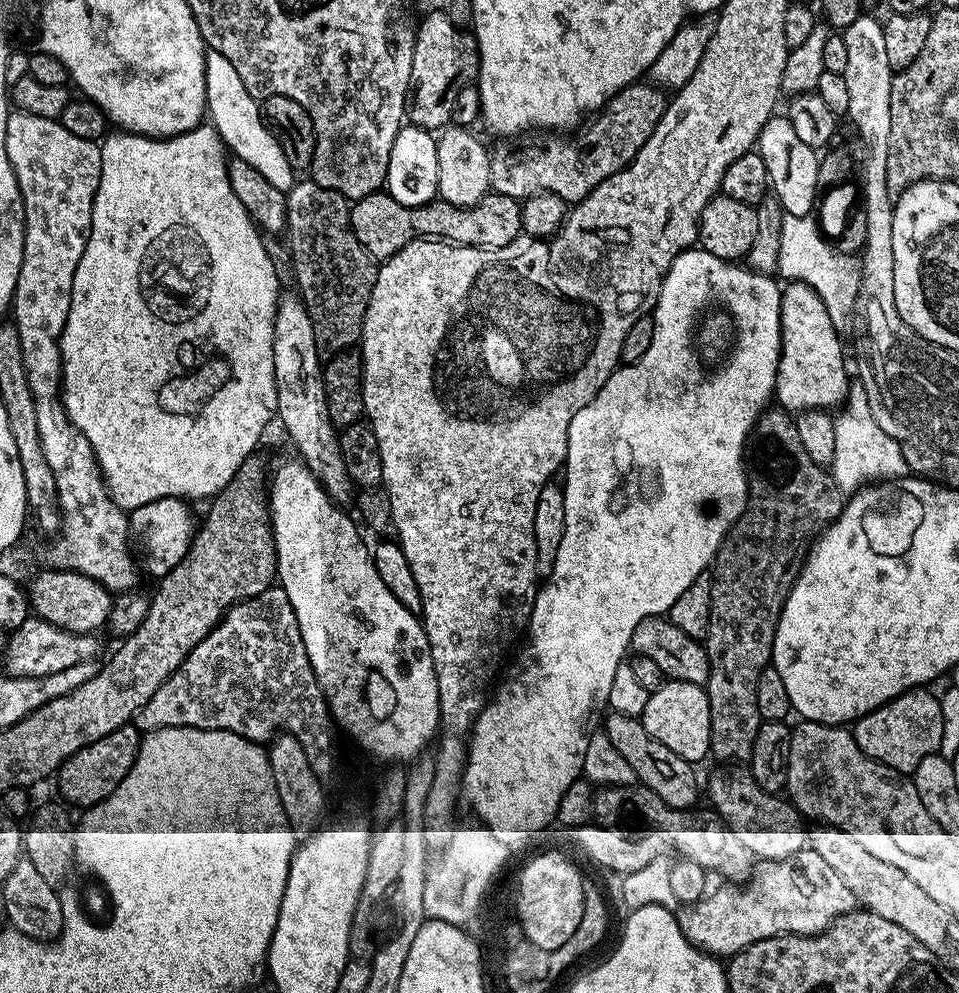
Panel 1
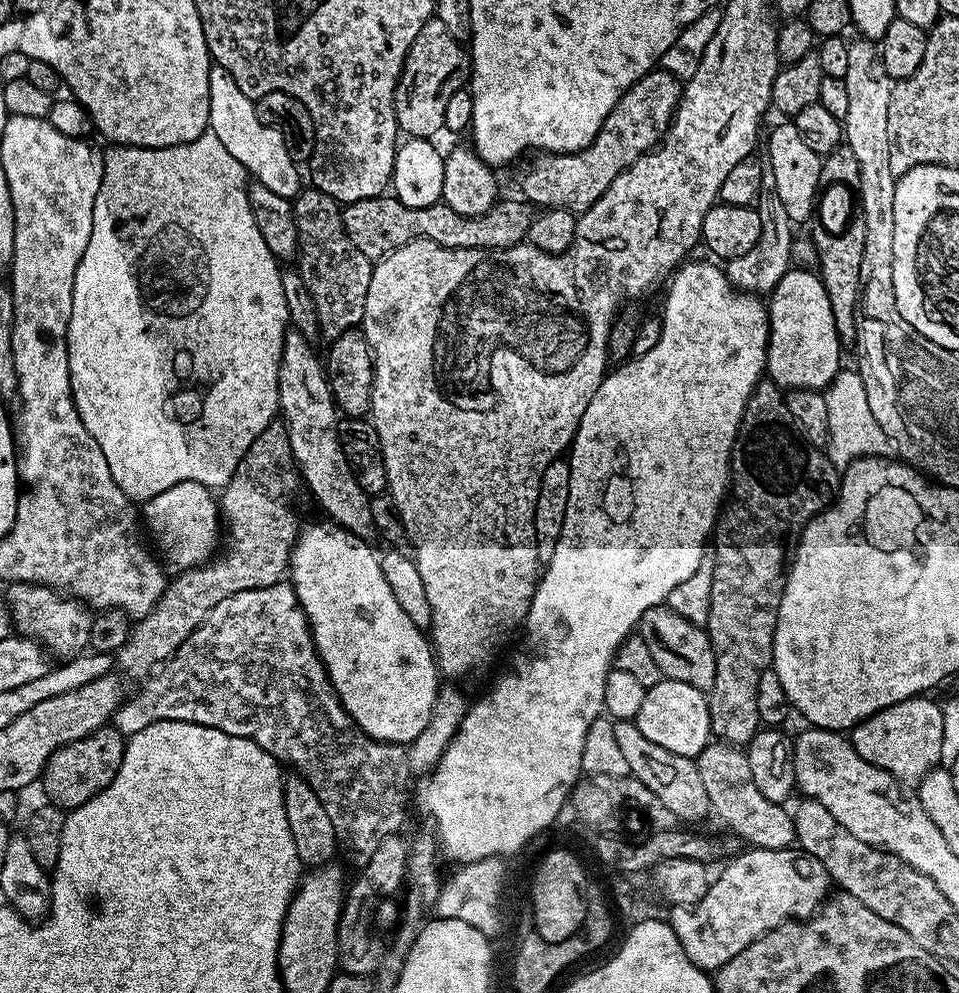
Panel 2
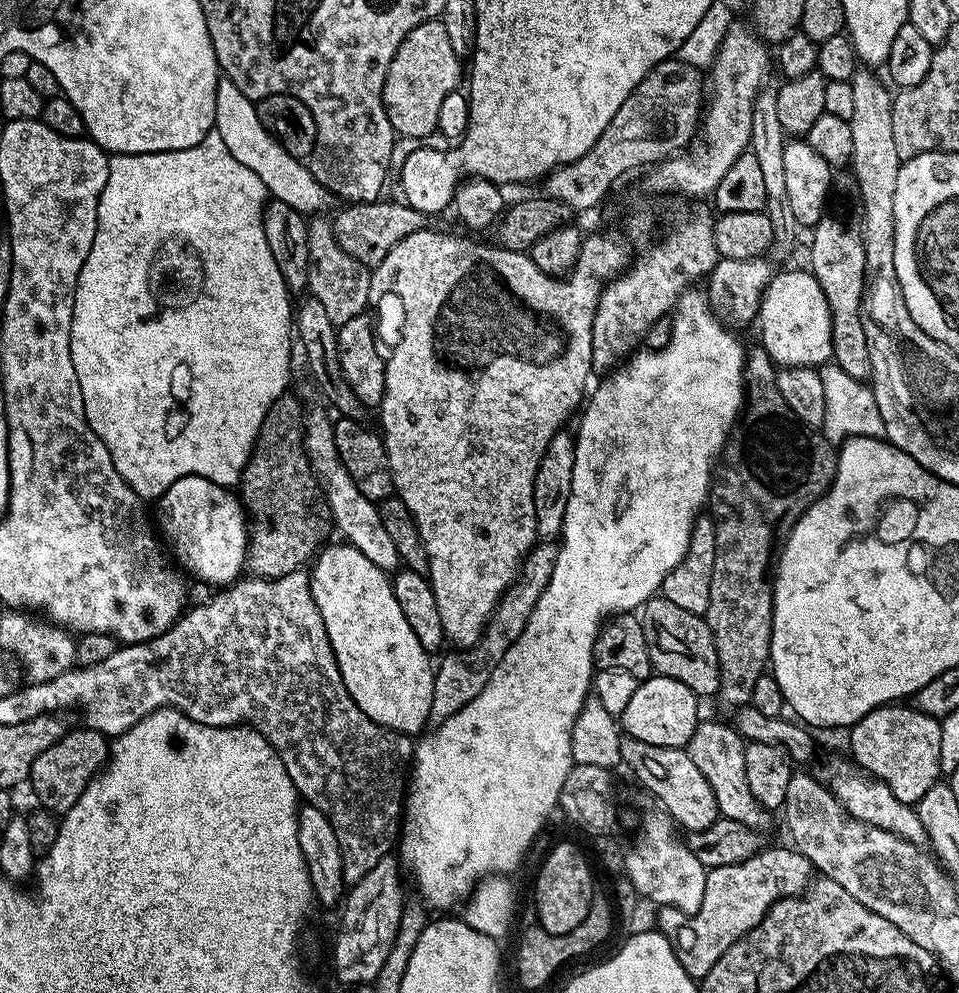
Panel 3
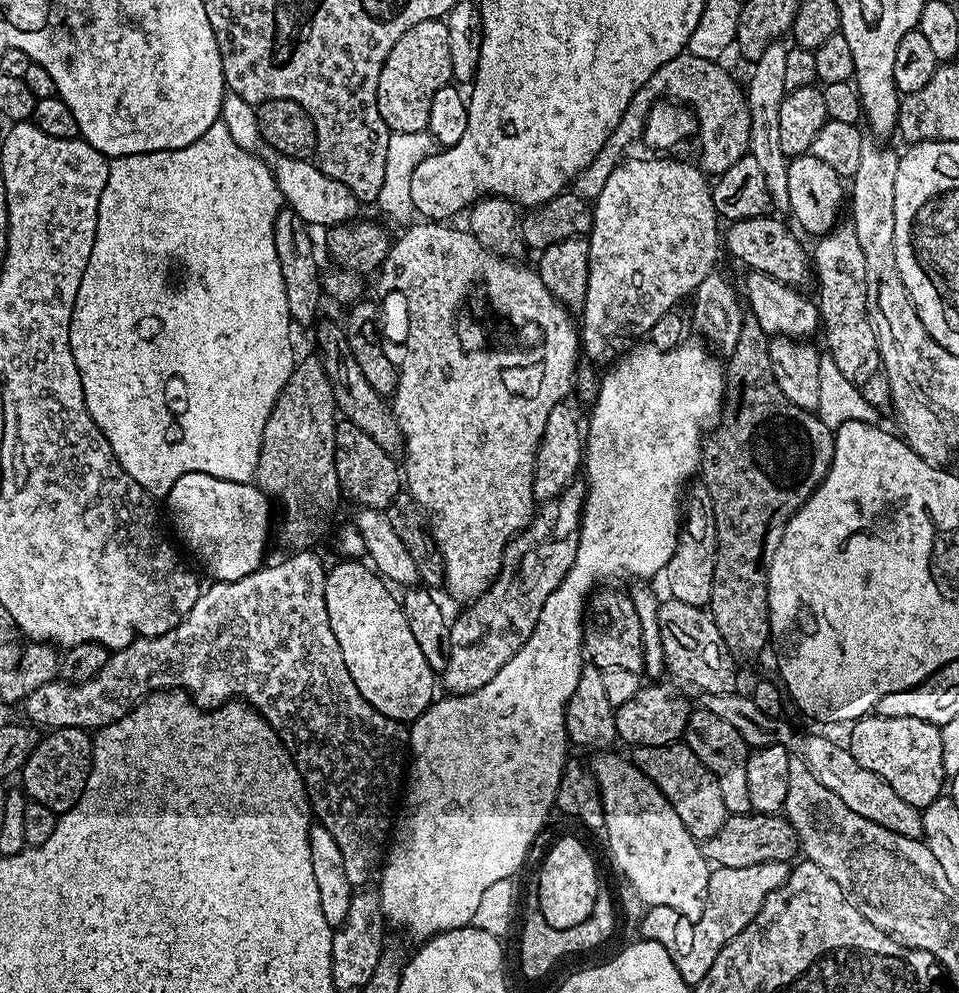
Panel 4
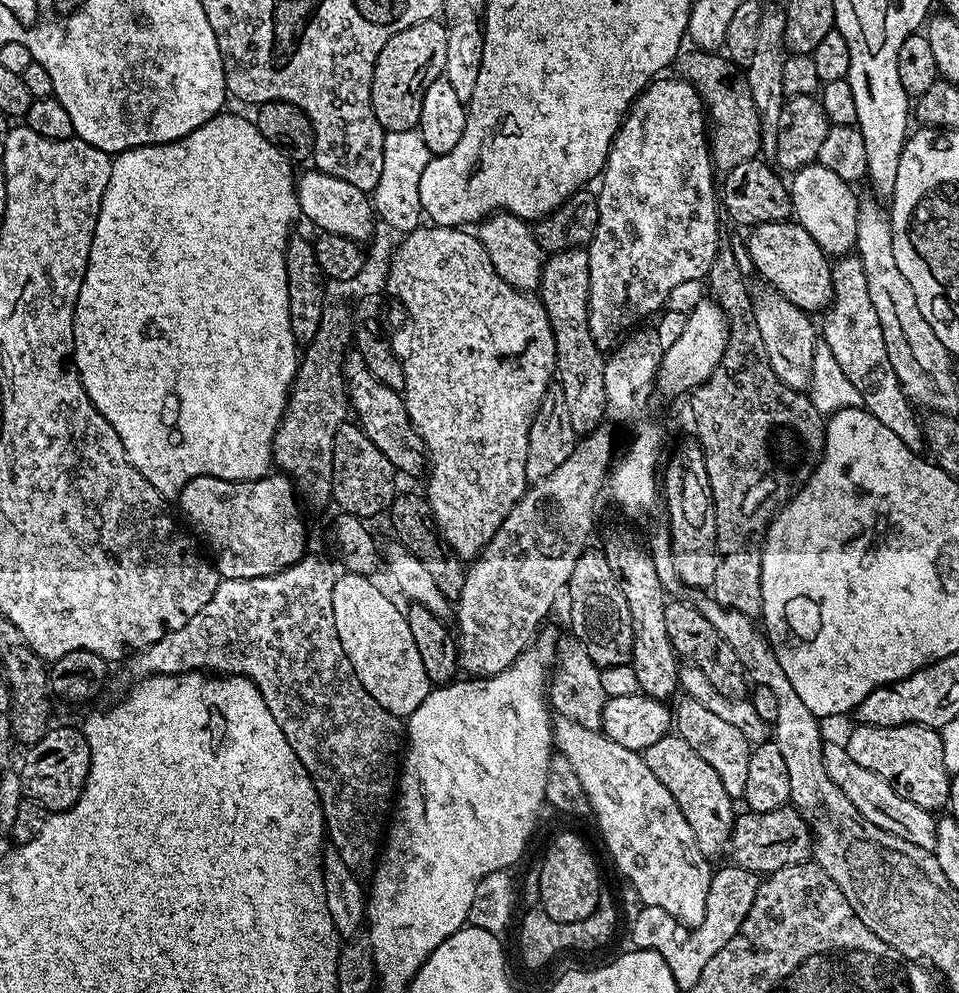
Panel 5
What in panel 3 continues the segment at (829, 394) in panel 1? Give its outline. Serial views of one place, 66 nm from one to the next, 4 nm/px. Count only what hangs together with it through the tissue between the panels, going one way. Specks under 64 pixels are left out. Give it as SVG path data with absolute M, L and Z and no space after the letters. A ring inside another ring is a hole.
M788 270L775 273L771 285L764 289L760 311L757 312L760 324L761 347L764 347L773 363L779 367L821 367L832 357L832 319L824 292L811 271Z

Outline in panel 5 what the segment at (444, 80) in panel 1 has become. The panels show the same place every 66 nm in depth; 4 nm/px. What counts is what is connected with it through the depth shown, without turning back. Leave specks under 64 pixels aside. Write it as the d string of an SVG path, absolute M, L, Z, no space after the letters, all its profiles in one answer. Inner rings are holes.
M424 19L394 34L382 48L371 79L371 106L385 133L419 127L425 94L443 77L445 70L449 38L448 28L441 22Z

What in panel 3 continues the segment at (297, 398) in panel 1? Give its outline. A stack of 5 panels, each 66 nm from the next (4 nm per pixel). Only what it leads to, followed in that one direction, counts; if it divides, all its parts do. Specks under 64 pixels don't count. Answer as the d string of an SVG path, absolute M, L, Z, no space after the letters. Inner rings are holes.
M316 408L307 413L304 425L304 448L308 452L308 459L312 462L312 470L316 473L320 487L324 490L324 497L330 506L332 522L337 533L341 532L347 543L354 545L374 566L385 570L396 570L401 567L402 561L398 554L398 546L394 546L394 538L386 534L386 526L382 526L380 509L377 501L366 498L358 486L354 486L354 478L342 466L338 458L338 450L334 442L333 421L322 409Z

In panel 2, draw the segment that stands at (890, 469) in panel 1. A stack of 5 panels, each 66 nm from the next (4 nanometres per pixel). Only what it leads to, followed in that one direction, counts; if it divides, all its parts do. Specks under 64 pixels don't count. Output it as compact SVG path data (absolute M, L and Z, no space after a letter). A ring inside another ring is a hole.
M840 370L828 385L824 397L826 414L830 414L830 434L826 451L835 468L843 470L864 456L884 456L887 453L887 448L890 448L889 438L882 426L878 426L878 418L874 418L874 413L870 411L868 385L862 382L859 371Z

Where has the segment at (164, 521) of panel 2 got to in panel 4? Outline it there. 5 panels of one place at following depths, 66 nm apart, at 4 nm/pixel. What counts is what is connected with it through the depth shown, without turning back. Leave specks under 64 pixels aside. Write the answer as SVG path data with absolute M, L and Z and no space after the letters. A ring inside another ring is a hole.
M201 472L182 474L182 478L170 486L166 503L172 524L180 535L179 543L208 567L213 581L241 580L265 563L270 498L255 483L239 484Z

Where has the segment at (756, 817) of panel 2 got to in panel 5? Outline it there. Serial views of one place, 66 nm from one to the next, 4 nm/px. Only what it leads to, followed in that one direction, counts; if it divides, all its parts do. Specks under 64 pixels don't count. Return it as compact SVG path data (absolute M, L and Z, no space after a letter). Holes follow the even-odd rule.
M687 698L681 699L680 705L674 708L674 732L675 735L686 738L694 750L704 761L710 762L714 766L714 771L718 773L718 778L722 778L722 786L726 786L726 794L734 798L743 797L746 790L746 773L750 767L750 754L753 745L749 744L746 738L742 738L742 733L734 727L731 722L726 722L718 718L718 714L706 710L702 702L694 702Z

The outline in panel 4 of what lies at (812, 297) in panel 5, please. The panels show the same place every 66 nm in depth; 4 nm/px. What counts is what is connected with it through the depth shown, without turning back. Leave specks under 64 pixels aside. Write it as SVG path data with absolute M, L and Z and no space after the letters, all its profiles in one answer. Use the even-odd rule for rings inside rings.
M769 214L758 218L733 220L727 225L722 236L722 244L736 260L741 260L746 269L761 272L794 289L799 289L808 279L813 279L814 272L810 267L810 252L804 249L804 244L775 215Z

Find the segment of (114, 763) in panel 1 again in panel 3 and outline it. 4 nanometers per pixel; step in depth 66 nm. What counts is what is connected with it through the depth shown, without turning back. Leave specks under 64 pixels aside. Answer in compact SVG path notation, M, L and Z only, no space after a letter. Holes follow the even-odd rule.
M80 726L80 728L74 729L73 732L72 729L65 731L64 736L58 738L58 742L54 742L54 746L50 746L50 750L42 750L42 754L38 754L38 758L34 758L30 785L32 784L32 792L36 795L37 802L40 803L37 805L53 814L69 812L74 806L74 802L78 802L78 798L82 798L88 783L103 769L109 755L109 737L104 736L99 730Z

